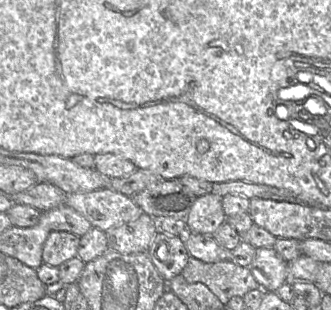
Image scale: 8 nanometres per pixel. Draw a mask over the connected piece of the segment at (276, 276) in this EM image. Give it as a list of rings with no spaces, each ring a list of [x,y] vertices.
[[[257,248],[249,269],[259,288],[264,291],[276,292],[288,281],[288,262],[282,259],[273,248]]]

